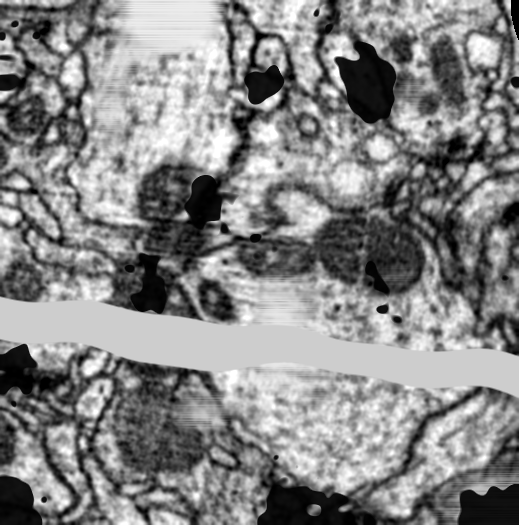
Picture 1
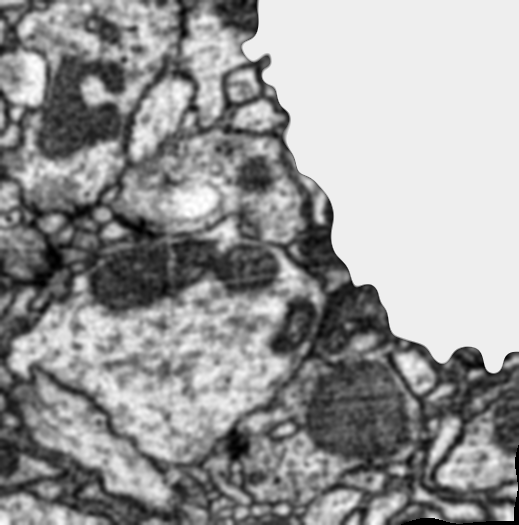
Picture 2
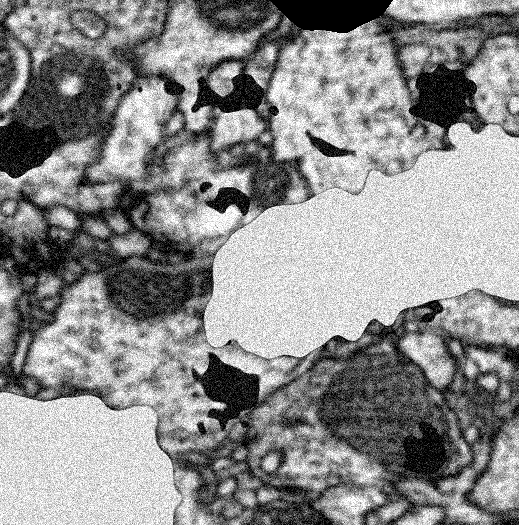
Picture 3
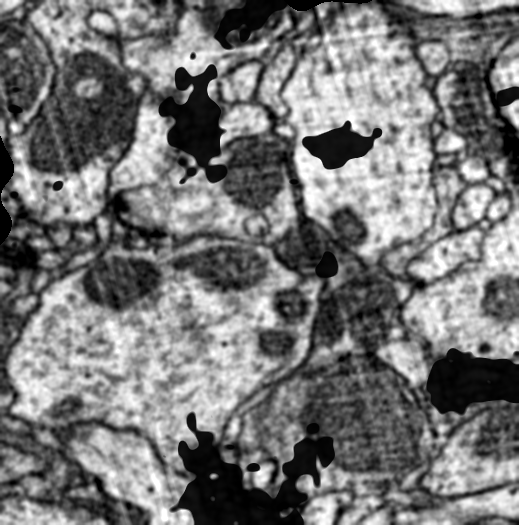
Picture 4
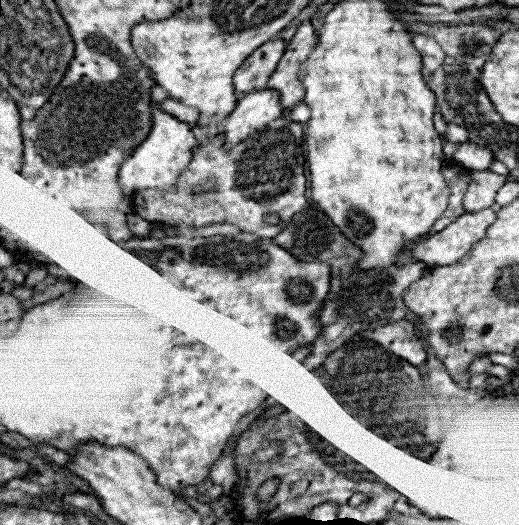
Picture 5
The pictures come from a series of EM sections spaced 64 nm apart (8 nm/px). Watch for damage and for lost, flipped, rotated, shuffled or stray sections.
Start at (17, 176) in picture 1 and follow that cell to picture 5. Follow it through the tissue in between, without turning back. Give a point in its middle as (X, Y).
(474, 157)

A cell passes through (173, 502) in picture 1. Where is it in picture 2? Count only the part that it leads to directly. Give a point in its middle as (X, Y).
(372, 481)

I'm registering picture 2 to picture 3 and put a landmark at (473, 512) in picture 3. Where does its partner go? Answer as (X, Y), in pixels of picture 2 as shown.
(431, 496)

